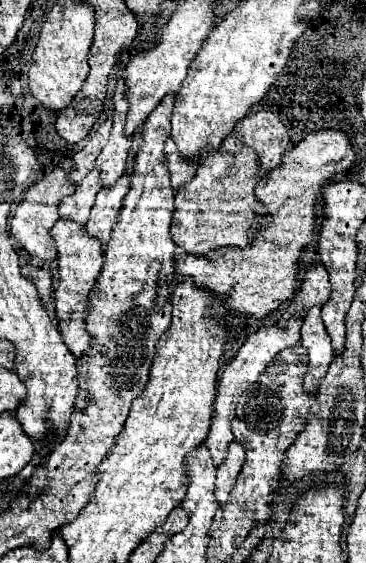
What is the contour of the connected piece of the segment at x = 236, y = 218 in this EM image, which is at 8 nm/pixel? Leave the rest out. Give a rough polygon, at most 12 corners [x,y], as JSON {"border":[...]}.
{"border":[[208,152],[176,192],[172,240],[246,248],[258,156]]}

